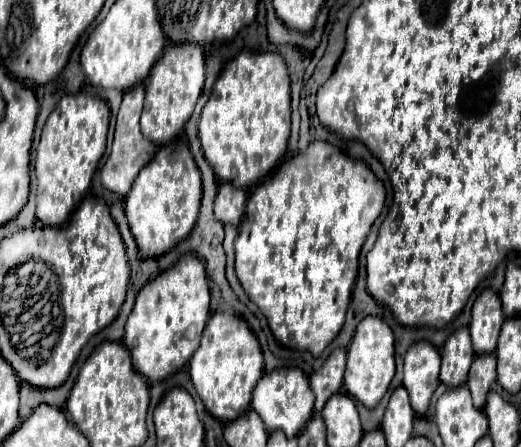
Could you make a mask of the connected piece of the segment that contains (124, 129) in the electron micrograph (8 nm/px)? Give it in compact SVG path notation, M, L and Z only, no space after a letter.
M137 84L133 86L129 92L125 92L119 114L117 114L117 124L115 124L115 140L111 146L111 154L107 156L103 168L101 168L101 182L107 190L125 196L135 180L135 176L139 174L139 170L155 156L157 146L151 140L145 140L145 136L141 136L139 130L139 116L141 116L141 108L143 108L143 98L145 98L145 86Z

